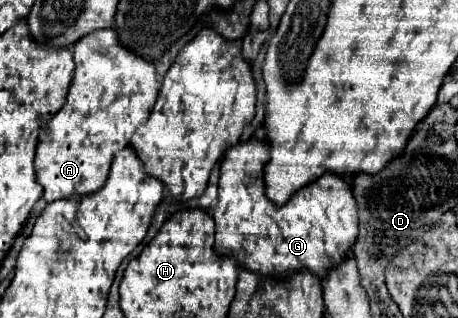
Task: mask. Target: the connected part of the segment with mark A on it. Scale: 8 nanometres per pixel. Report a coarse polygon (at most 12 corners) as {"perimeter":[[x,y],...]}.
{"perimeter":[[114,29],[82,37],[36,177],[52,203],[102,189],[158,97]]}

